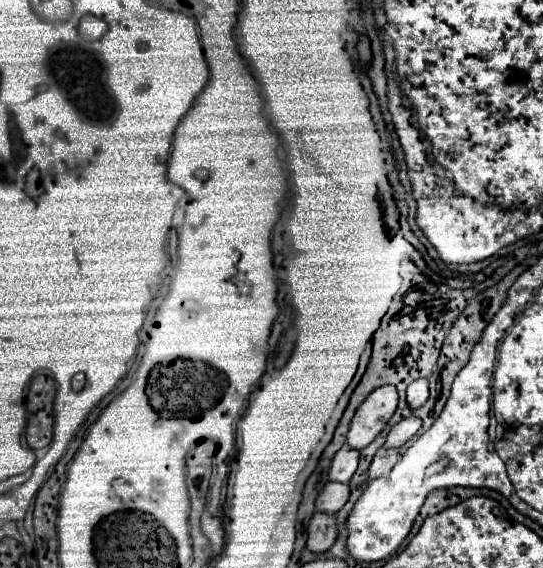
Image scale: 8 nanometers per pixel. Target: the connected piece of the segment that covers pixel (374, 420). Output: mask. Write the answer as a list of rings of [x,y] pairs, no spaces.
[[[393,385],[375,389],[357,409],[347,433],[347,445],[357,451],[365,449],[385,429],[395,409],[397,409],[397,389]]]

